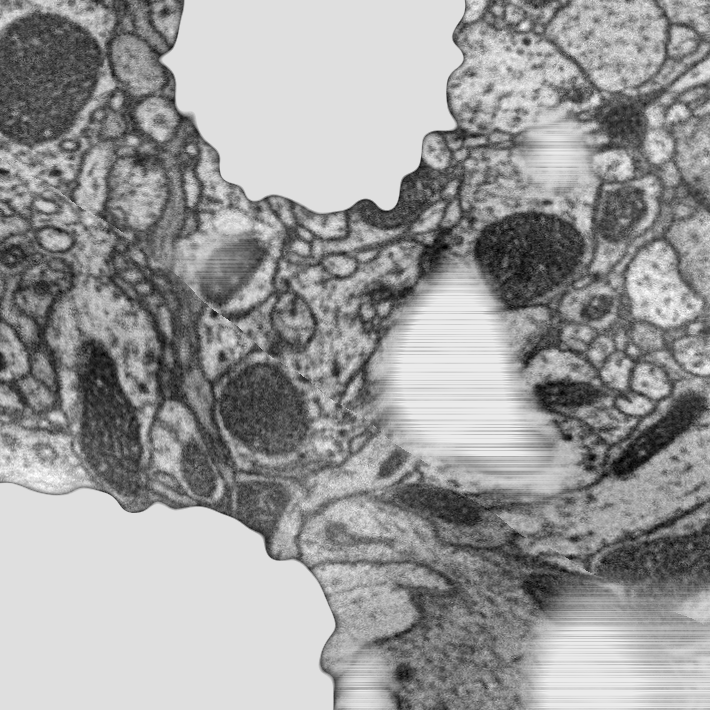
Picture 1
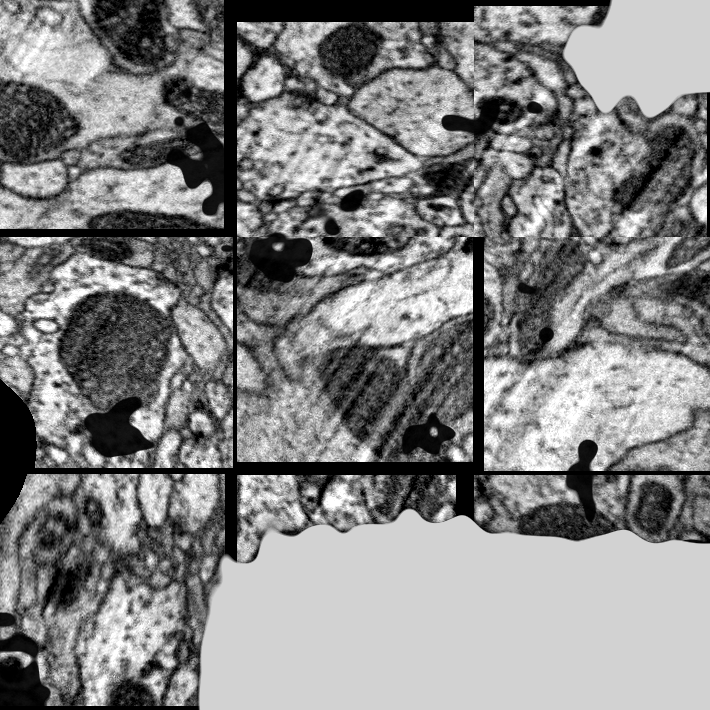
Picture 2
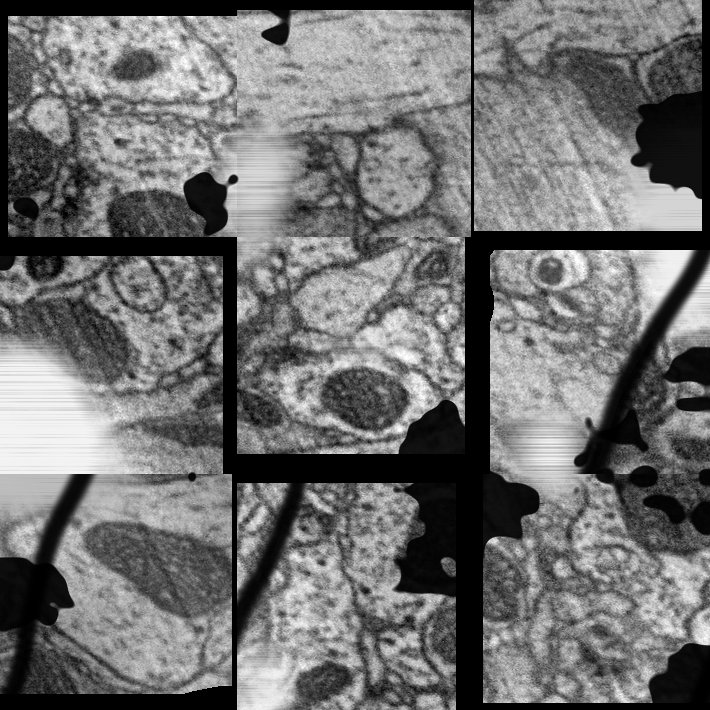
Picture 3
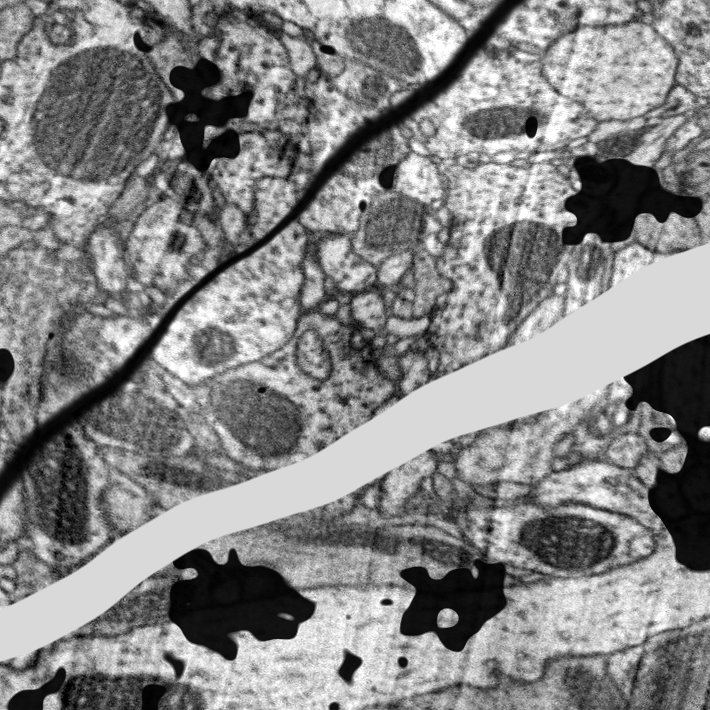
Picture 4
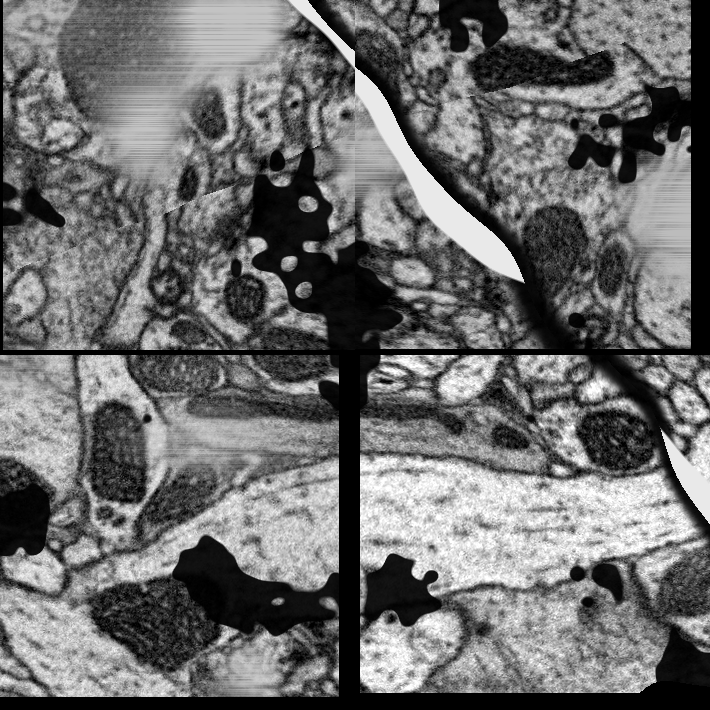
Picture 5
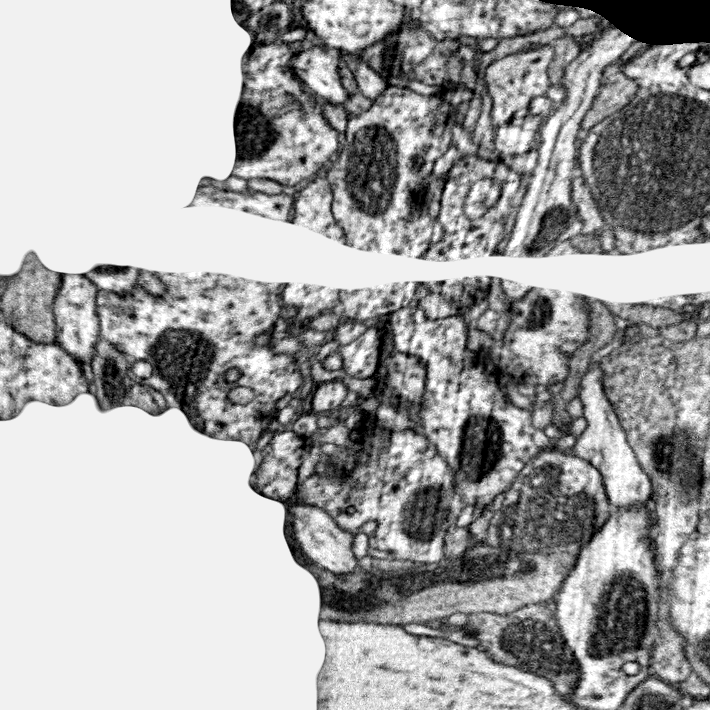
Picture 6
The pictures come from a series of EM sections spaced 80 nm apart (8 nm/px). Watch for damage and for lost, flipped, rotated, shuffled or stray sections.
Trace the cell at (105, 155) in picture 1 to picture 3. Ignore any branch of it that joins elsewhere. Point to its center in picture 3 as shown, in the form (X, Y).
(708, 629)

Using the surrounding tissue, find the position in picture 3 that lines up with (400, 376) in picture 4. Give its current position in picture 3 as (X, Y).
(245, 278)

